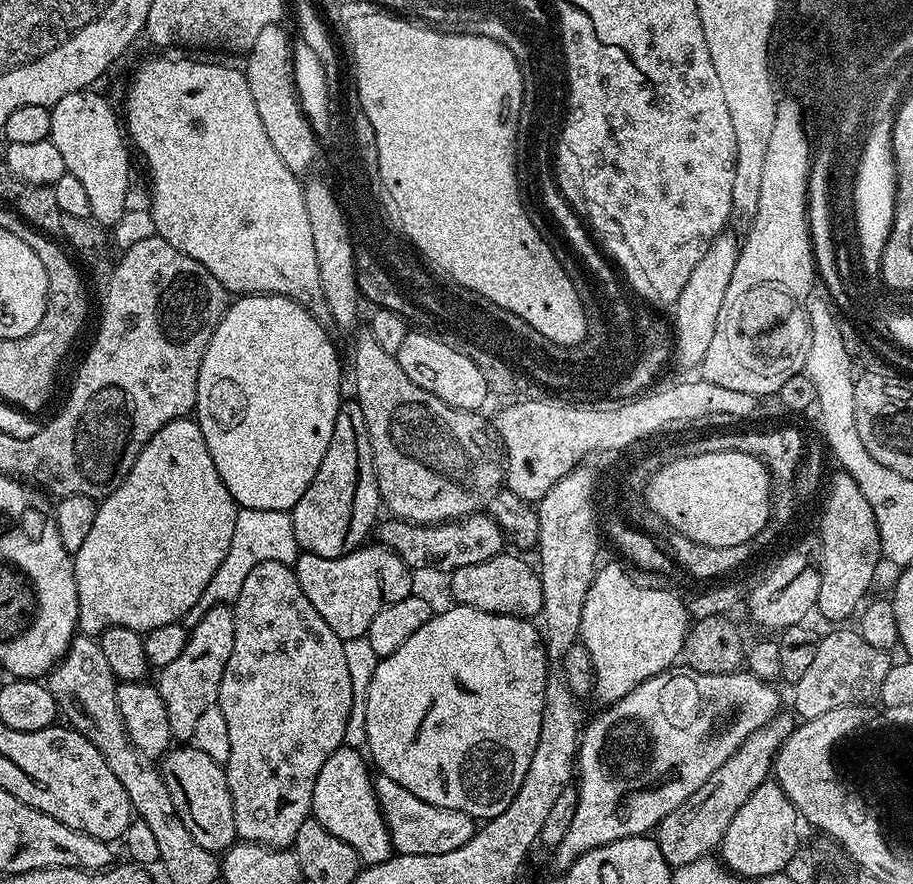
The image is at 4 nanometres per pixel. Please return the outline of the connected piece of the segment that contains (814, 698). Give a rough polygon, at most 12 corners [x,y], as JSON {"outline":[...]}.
{"outline":[[840,626],[794,685],[795,715],[867,705],[894,660]]}

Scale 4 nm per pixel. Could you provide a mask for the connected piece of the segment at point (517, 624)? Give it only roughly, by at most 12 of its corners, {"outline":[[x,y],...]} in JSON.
{"outline":[[453,603],[366,694],[379,775],[487,822],[534,758],[531,619]]}

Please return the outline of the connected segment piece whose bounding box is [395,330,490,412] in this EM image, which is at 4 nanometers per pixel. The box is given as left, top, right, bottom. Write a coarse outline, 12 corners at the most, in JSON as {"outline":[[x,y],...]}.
{"outline":[[409,330],[395,357],[410,382],[474,412],[490,396],[478,364]]}

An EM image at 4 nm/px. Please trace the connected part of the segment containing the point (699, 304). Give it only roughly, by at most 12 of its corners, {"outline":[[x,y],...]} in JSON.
{"outline":[[717,236],[670,316],[674,360],[695,369],[714,339],[738,240]]}

